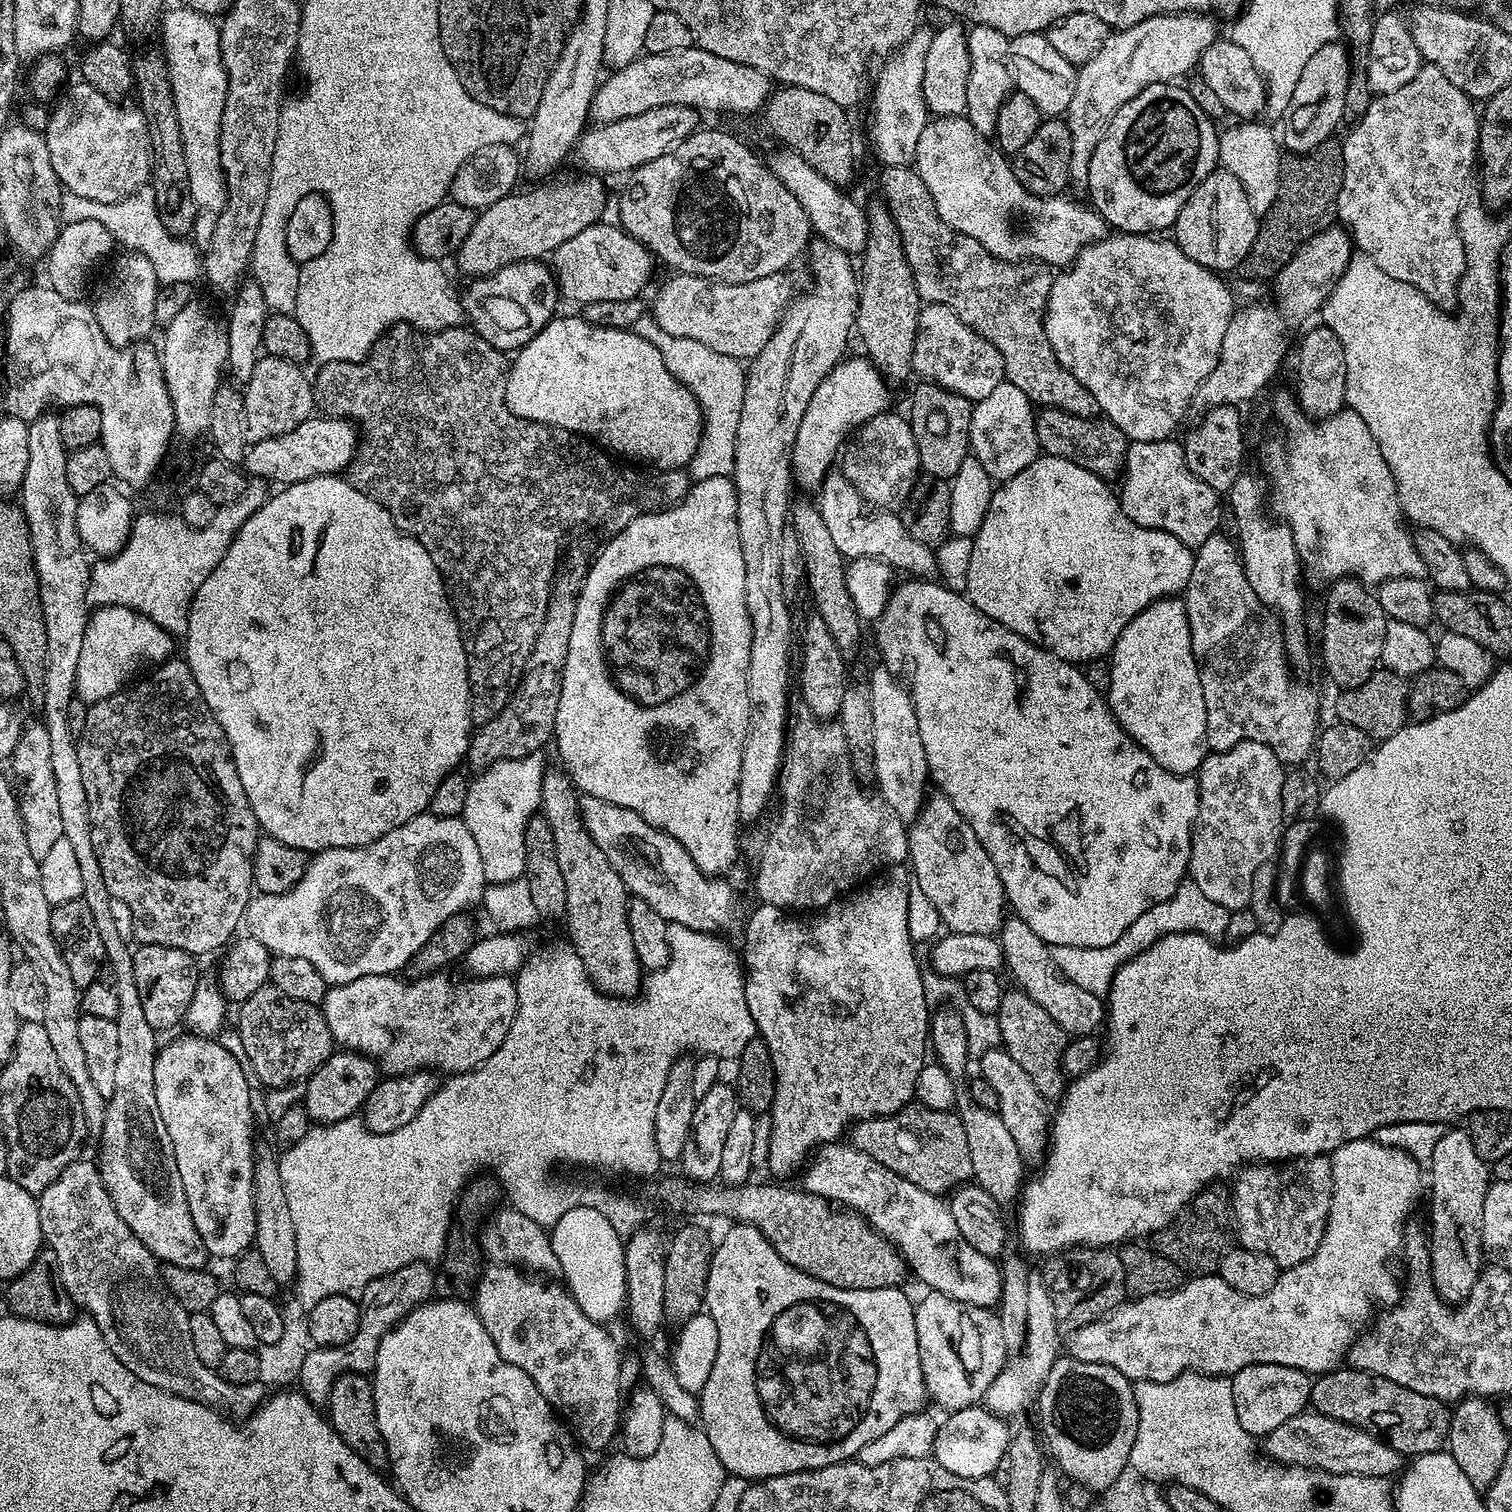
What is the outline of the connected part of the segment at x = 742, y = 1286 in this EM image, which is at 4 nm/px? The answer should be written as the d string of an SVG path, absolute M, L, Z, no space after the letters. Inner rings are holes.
M736 1222L731 1227L721 1240L719 1237L715 1245L710 1262L710 1274L706 1278L704 1308L706 1315L714 1318L714 1326L718 1330L718 1354L714 1358L710 1378L706 1378L706 1386L698 1394L699 1423L706 1438L710 1438L710 1446L714 1446L714 1454L718 1454L725 1473L755 1482L767 1480L770 1476L808 1472L811 1468L842 1464L845 1460L859 1457L866 1442L874 1442L874 1438L886 1434L886 1430L890 1430L902 1418L925 1407L925 1397L922 1395L922 1362L918 1358L916 1309L914 1300L903 1292L903 1287L839 1288L824 1280L815 1280L810 1273L790 1266L790 1262L783 1260L778 1250L774 1250L774 1246L770 1246L768 1239L754 1226Z

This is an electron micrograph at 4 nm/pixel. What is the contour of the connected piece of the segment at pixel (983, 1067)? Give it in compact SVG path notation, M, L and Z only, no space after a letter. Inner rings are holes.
M997 1046L988 1052L979 1053L980 1060L979 1075L999 1094L999 1106L997 1112L1005 1123L1006 1130L1013 1135L1019 1152L1026 1160L1039 1159L1047 1149L1049 1141L1050 1114L1046 1112L1048 1101L1034 1085L1033 1079L1026 1074L1026 1070L1015 1062L1014 1058Z

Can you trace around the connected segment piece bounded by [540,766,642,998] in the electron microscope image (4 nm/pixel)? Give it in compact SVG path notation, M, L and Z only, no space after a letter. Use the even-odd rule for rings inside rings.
M555 767L544 769L540 812L546 822L550 822L554 846L558 850L558 867L566 881L564 916L568 920L567 939L578 958L582 958L594 987L606 996L635 997L642 988L642 969L638 953L634 950L634 938L630 936L630 893L622 878L618 878L614 866L606 862L606 854L602 854L594 838L590 838L590 830L586 830L584 815L580 812L578 789L572 783L572 777L563 767Z

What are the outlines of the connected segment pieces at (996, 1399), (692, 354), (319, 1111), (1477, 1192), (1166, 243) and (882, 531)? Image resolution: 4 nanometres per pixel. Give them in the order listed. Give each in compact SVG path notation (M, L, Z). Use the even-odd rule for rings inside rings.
M1036 1268L1028 1271L1027 1334L1022 1352L1015 1353L987 1388L985 1407L1001 1418L1009 1418L1024 1411L1039 1395L1039 1390L1050 1372L1050 1367L1059 1359L1062 1336L1054 1318L1053 1303L1047 1293L1045 1279Z
M648 314L635 323L632 331L654 345L662 354L666 368L695 394L700 408L704 410L704 430L700 436L699 448L689 464L689 475L695 481L708 477L729 477L733 472L734 446L737 444L738 422L745 396L747 373L743 363L727 357L726 354L720 354L692 338L667 334Z
M336 1050L314 1074L308 1077L303 1085L304 1097L302 1103L308 1111L309 1121L316 1124L333 1124L357 1115L363 1109L366 1098L370 1098L370 1090L380 1083L382 1073L368 1056L361 1056L358 1052Z
M1449 1127L1444 1131L1438 1146L1432 1148L1430 1167L1432 1167L1432 1209L1429 1210L1428 1216L1432 1219L1432 1236L1430 1232L1431 1273L1440 1299L1455 1306L1470 1294L1474 1282L1480 1277L1482 1265L1485 1263L1485 1261L1483 1262L1486 1249L1482 1238L1482 1210L1490 1183L1490 1168L1480 1157L1478 1150L1474 1150L1474 1142L1463 1127Z
M1116 232L1115 234L1106 234L1101 240L1088 244L1076 255L1075 260L1061 271L1064 273L1061 276L1059 273L1053 279L1052 289L1048 295L1048 309L1044 312L1046 338L1058 358L1058 362L1063 368L1070 370L1070 374L1074 374L1074 378L1078 378L1078 382L1082 382L1082 386L1086 386L1086 390L1090 390L1090 394L1094 394L1094 402L1098 402L1101 413L1107 420L1114 422L1114 426L1118 426L1118 430L1122 430L1122 434L1126 434L1129 441L1167 440L1175 433L1172 431L1179 426L1180 419L1186 414L1189 415L1192 399L1198 386L1202 386L1202 382L1210 374L1210 370L1214 370L1214 366L1218 366L1222 338L1226 335L1226 326L1234 311L1232 292L1220 281L1223 279L1217 273L1212 272L1206 266L1198 266L1198 262L1194 262L1194 258L1186 258L1186 254L1182 254L1175 239L1160 239L1164 238L1138 232Z
M833 470L829 472L823 484L818 489L818 507L822 514L822 522L826 522L826 527L836 545L839 552L845 557L845 559L851 560L856 557L873 557L874 559L880 559L887 563L895 571L902 570L904 573L916 578L930 578L933 577L936 571L936 553L935 549L922 542L918 542L916 538L904 525L903 519L895 511L892 510L868 510L866 511L866 505L863 498L858 494L858 490L854 490L852 483L845 478L843 471Z

